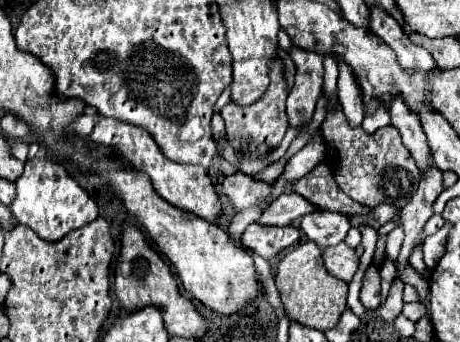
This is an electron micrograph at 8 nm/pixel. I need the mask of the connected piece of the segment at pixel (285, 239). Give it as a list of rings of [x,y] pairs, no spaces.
[[[252,223],[246,227],[242,235],[242,243],[256,253],[260,253],[264,259],[274,259],[284,247],[290,247],[300,237],[298,227],[286,225],[286,227],[262,227],[260,223]]]

